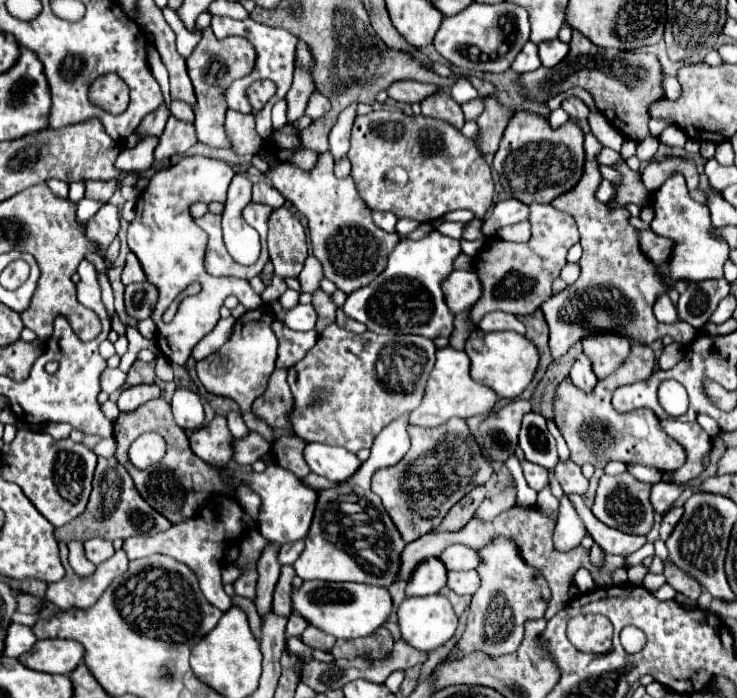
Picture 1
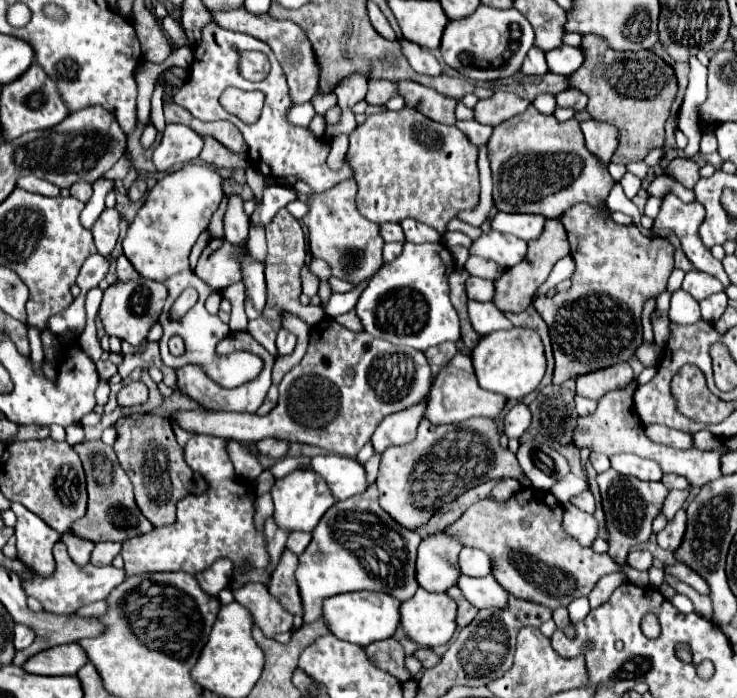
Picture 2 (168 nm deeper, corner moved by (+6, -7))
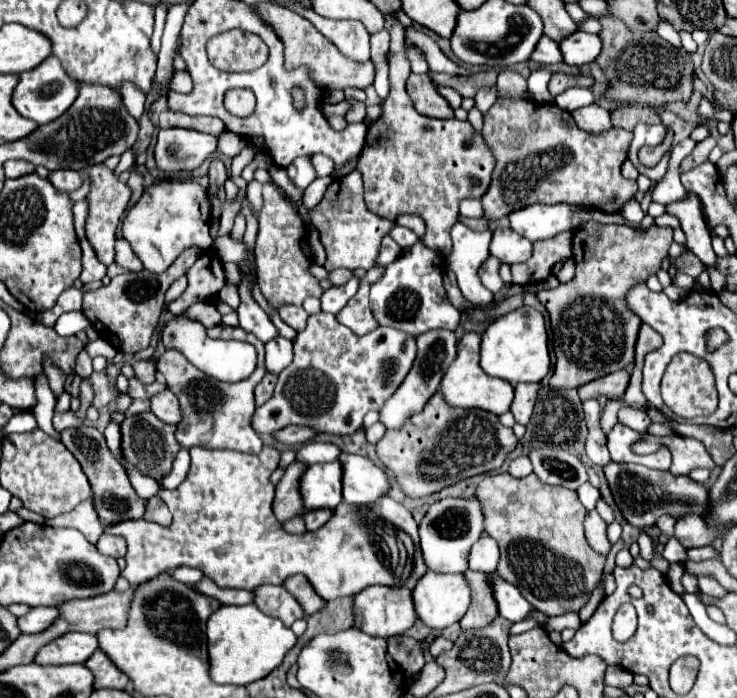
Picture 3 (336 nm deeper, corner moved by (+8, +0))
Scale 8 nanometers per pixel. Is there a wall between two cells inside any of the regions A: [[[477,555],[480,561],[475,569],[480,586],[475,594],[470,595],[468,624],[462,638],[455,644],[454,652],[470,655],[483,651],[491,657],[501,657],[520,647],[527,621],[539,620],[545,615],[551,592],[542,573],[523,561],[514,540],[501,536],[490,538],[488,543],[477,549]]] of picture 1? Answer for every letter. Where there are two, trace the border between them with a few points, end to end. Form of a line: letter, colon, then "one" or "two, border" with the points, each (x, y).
A: one

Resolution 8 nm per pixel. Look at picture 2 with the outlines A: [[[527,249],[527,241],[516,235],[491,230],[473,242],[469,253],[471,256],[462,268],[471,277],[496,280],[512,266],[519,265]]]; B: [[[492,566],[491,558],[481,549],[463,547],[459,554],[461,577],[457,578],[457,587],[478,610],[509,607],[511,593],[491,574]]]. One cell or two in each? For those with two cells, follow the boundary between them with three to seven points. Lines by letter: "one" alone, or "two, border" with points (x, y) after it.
A: two, border (471, 255), (494, 260), (506, 269)
B: two, border (490, 574), (476, 577), (461, 575)

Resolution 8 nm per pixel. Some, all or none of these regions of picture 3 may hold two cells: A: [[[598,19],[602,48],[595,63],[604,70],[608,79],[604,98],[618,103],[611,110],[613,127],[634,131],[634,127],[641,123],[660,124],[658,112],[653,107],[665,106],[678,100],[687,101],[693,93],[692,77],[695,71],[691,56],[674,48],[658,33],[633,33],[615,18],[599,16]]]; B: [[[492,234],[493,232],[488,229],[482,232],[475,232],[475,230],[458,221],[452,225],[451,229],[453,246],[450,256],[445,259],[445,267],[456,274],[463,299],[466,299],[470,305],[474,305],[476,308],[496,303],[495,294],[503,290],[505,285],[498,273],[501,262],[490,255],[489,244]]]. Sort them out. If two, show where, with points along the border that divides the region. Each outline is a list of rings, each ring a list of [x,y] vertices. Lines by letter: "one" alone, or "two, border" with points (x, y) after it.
A: one
B: two, border (490, 256), (477, 268), (476, 275), (479, 281), (494, 294)

